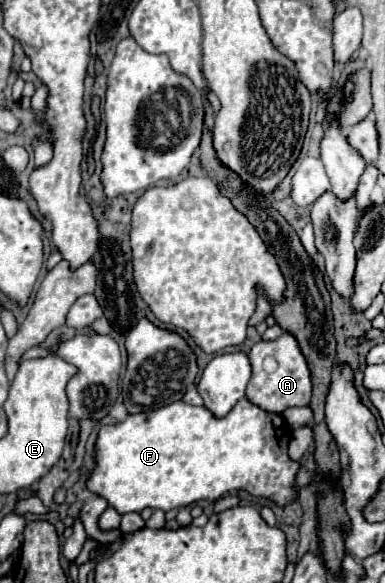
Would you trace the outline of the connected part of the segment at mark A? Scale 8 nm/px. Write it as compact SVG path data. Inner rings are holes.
M283 334L281 338L273 340L273 342L265 342L265 340L257 342L249 352L249 360L251 360L253 376L251 376L249 386L247 386L247 400L251 404L259 406L261 410L265 410L269 414L283 414L285 408L309 404L309 398L311 398L309 368L305 366L305 358L297 346L297 340L291 334ZM267 358L275 360L273 370L267 370L263 366L263 362Z

